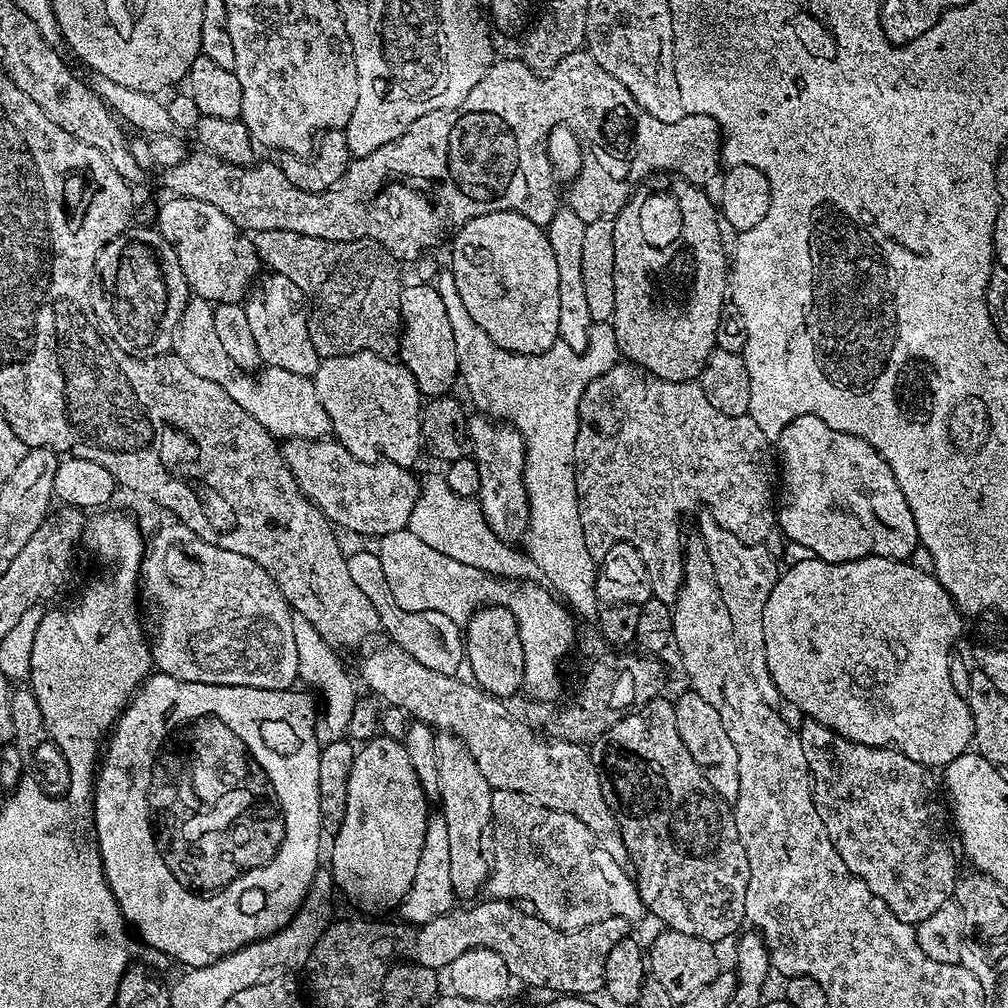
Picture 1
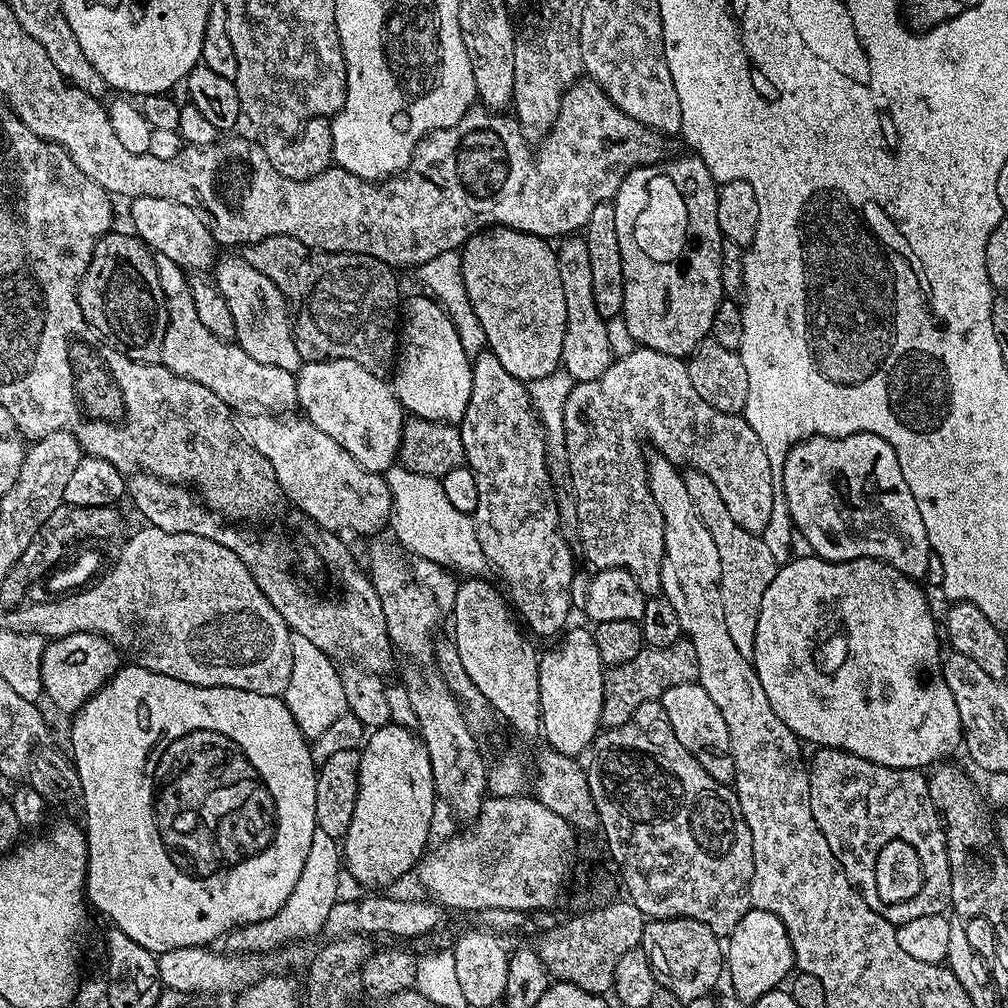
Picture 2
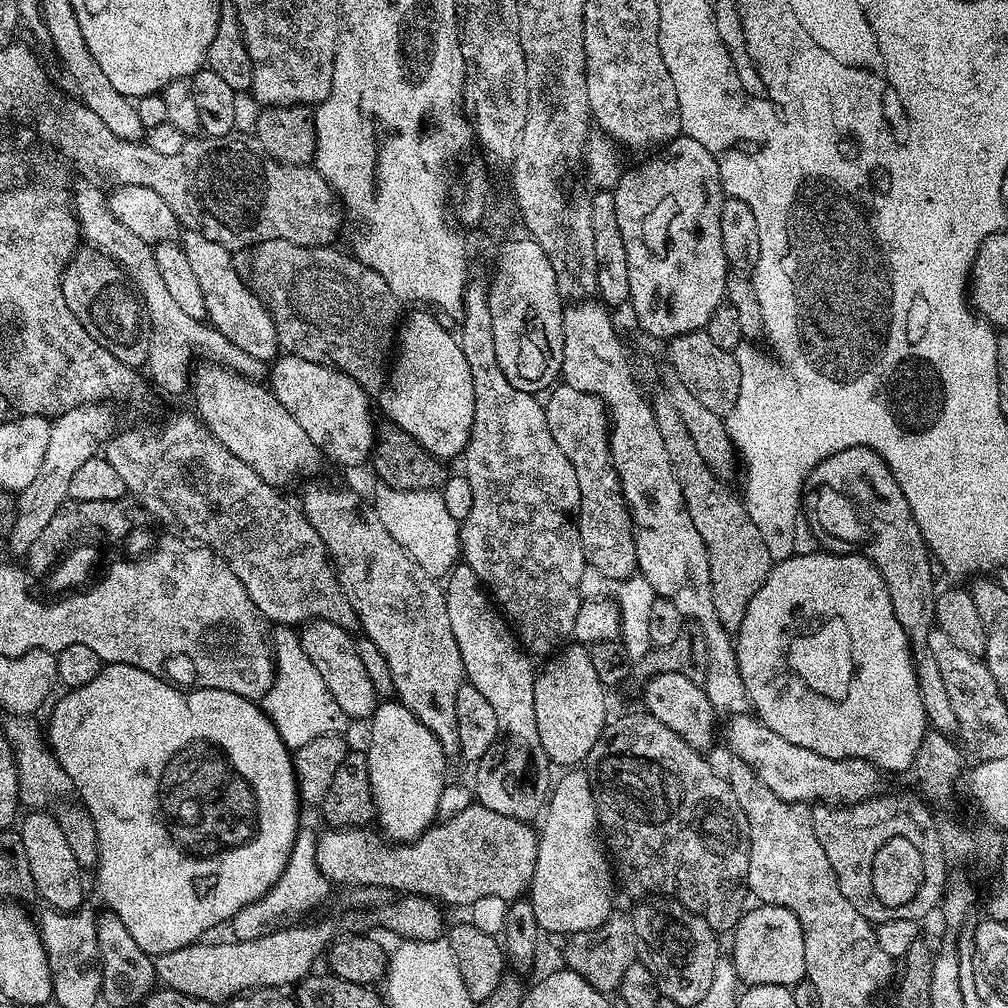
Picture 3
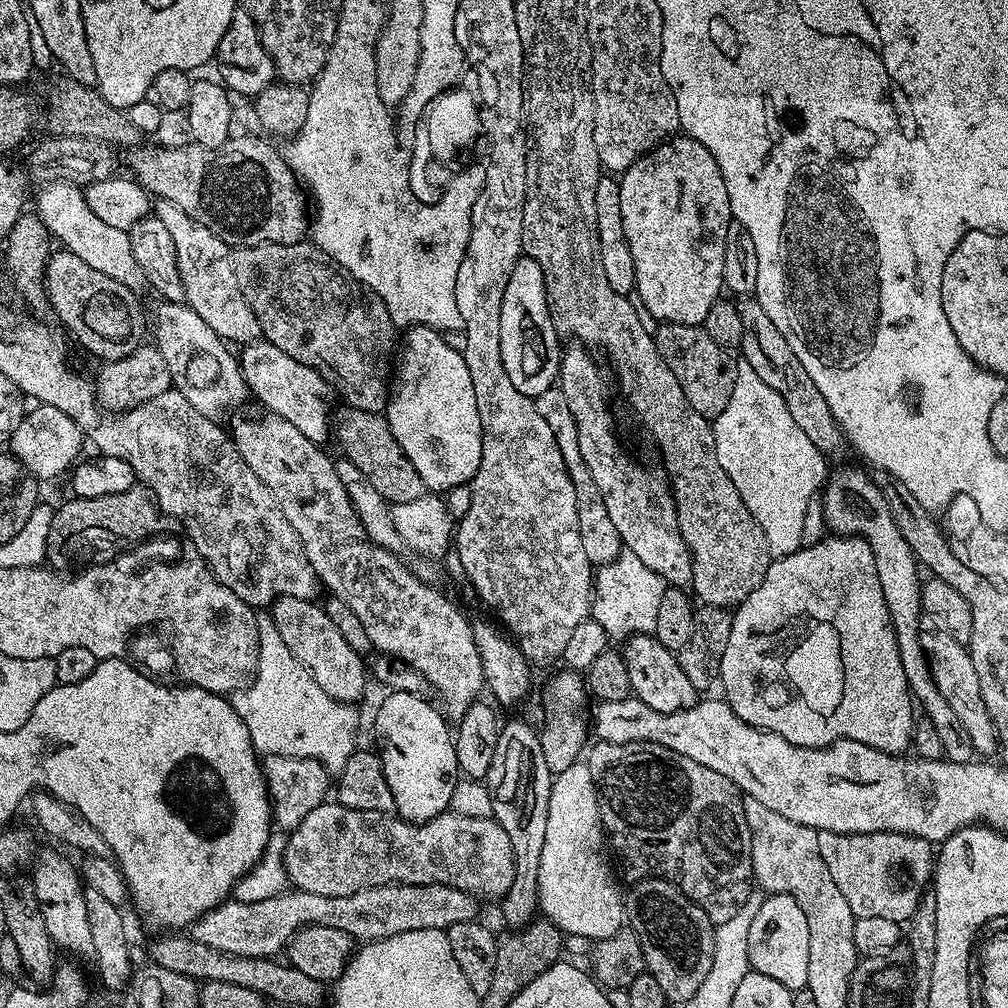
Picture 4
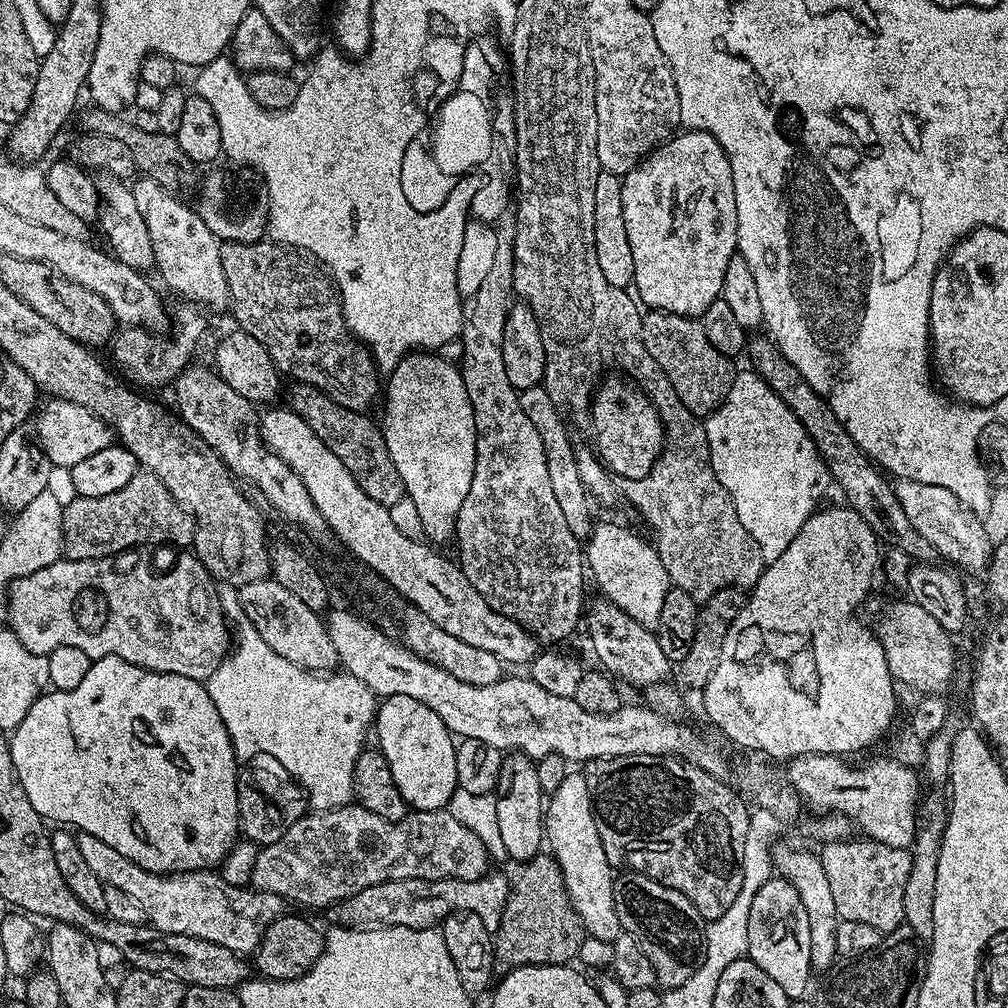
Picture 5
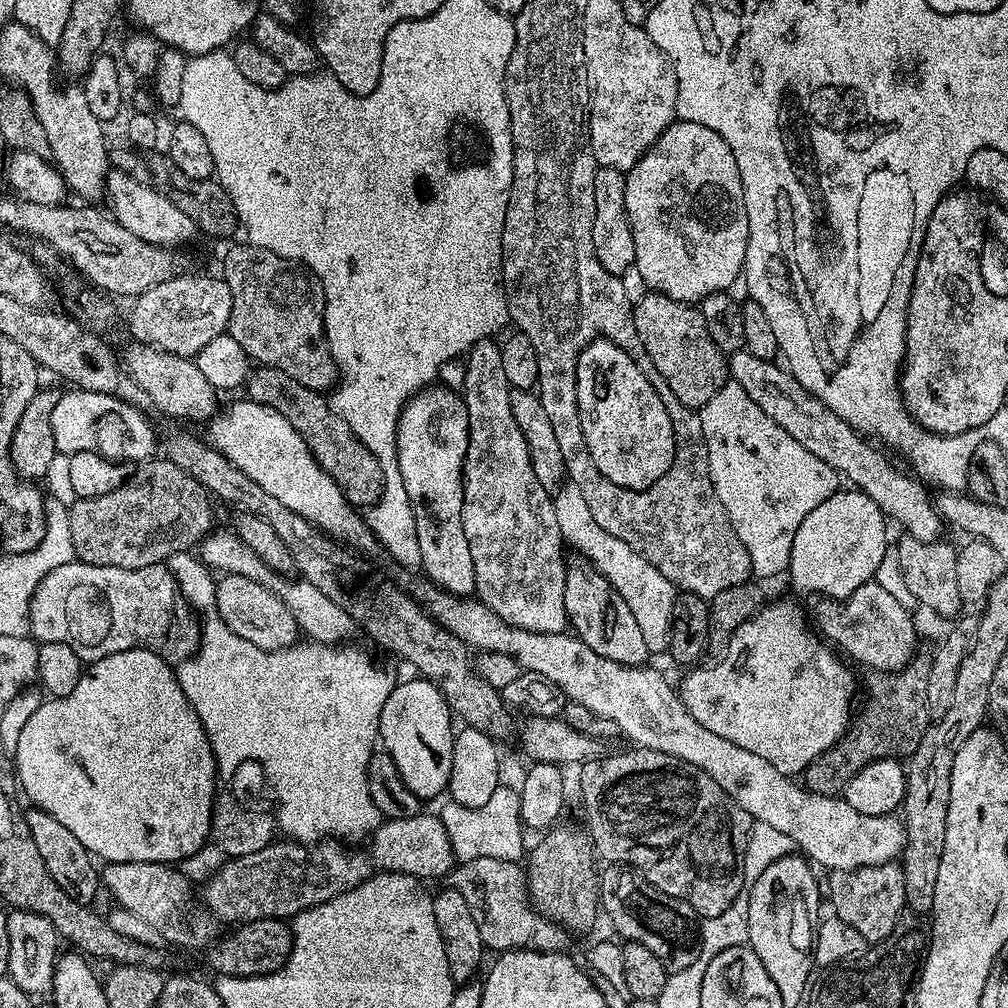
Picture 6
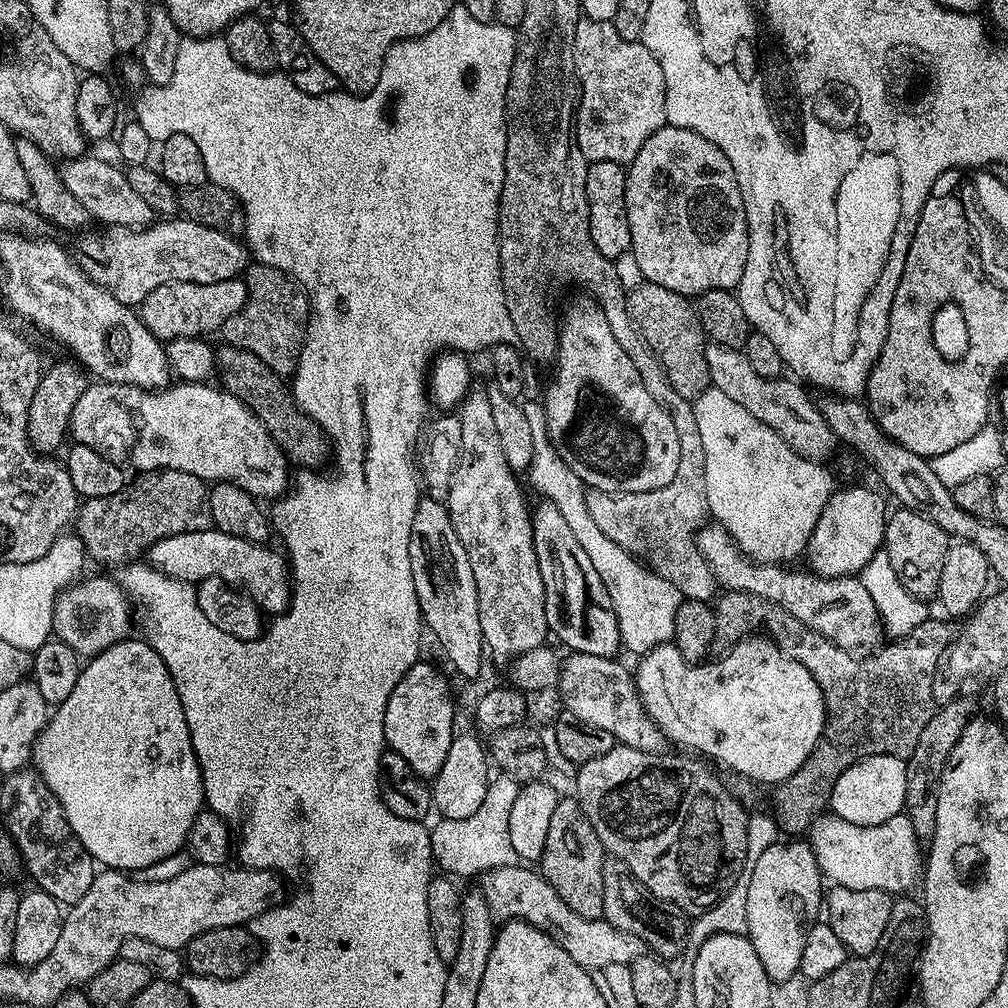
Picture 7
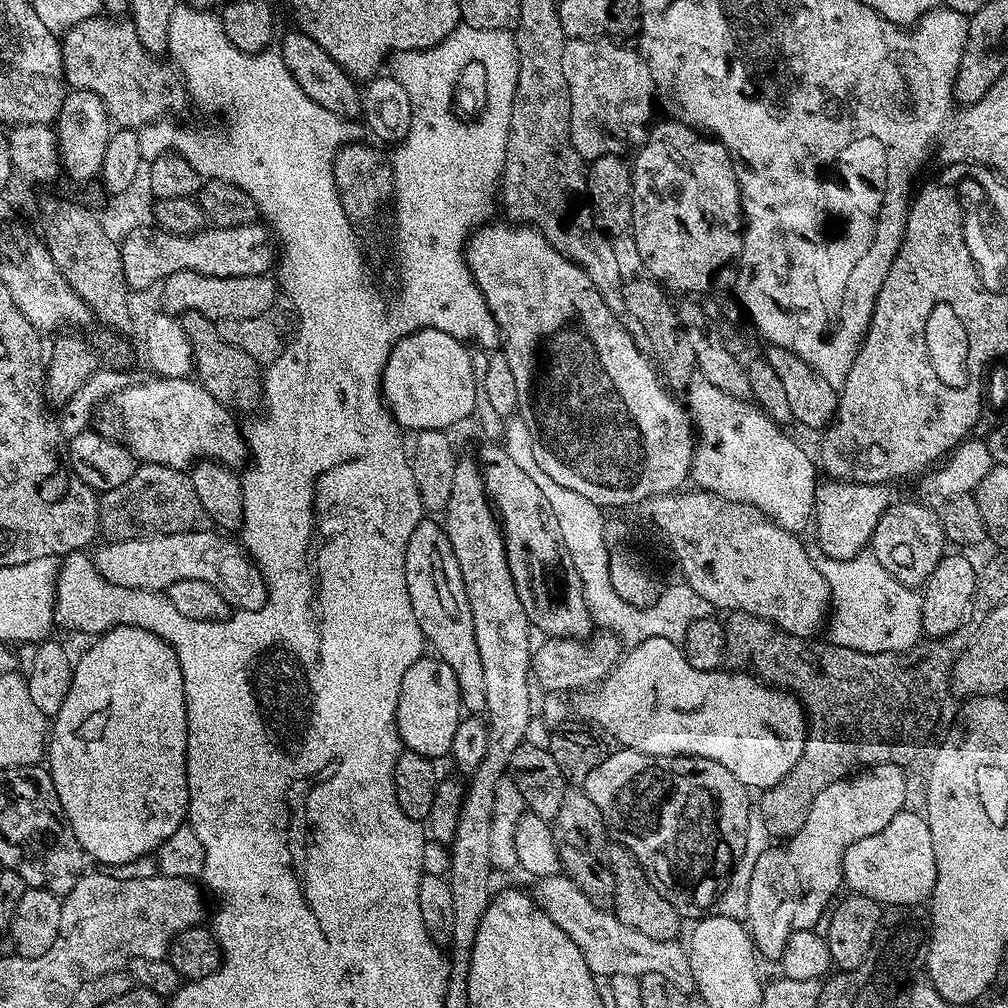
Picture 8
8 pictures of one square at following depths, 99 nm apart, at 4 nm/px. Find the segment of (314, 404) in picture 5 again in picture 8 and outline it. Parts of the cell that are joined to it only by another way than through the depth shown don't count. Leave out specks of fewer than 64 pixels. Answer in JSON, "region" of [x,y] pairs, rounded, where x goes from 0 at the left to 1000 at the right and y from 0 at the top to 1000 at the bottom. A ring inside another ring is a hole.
{"region":[[[184,310],[178,314],[178,319],[185,327],[185,335],[188,335],[192,373],[197,381],[208,391],[212,391],[216,399],[225,401],[227,406],[235,410],[253,410],[259,404],[262,395],[259,362],[255,361],[252,355],[248,355],[244,347],[228,343],[228,339],[220,335],[215,318],[207,317],[205,313],[195,310]]]}

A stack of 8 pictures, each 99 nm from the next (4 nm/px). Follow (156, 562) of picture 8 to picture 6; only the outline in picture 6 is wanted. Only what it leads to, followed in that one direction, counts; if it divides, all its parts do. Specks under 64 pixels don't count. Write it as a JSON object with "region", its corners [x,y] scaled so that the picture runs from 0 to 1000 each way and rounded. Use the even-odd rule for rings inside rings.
{"region":[[[214,526],[203,532],[196,541],[196,553],[207,564],[215,568],[240,569],[240,573],[250,573],[252,577],[264,581],[264,585],[276,589],[276,593],[284,597],[288,609],[292,609],[299,628],[307,636],[337,641],[348,636],[345,634],[348,633],[349,626],[354,626],[353,616],[336,597],[319,589],[319,585],[315,585],[315,581],[312,581],[307,575],[301,573],[286,575],[290,573],[266,563],[264,558],[260,558],[260,554],[256,554],[256,550],[252,550],[252,546],[248,546],[248,542],[244,542],[244,538],[240,538],[229,527]]]}

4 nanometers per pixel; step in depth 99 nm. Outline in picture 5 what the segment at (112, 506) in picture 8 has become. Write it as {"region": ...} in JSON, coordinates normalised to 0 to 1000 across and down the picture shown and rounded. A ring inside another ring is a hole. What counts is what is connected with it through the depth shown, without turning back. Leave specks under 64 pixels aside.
{"region":[[[138,467],[125,478],[121,486],[105,490],[102,494],[85,494],[75,492],[63,500],[62,514],[63,551],[68,556],[107,556],[126,544],[139,544],[142,540],[172,540],[175,546],[183,546],[191,539],[194,530],[194,517],[161,482],[161,478],[152,468]]]}

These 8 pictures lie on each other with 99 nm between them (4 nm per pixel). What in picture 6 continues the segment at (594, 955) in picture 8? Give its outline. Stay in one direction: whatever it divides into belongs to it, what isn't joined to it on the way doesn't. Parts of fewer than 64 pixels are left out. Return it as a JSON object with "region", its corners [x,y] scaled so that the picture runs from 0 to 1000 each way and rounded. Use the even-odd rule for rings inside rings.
{"region":[[[470,851],[453,856],[442,870],[443,880],[454,883],[458,891],[468,900],[472,906],[472,914],[478,927],[478,935],[481,941],[495,946],[514,940],[526,940],[529,944],[560,944],[563,941],[565,926],[563,921],[553,914],[544,913],[528,899],[524,892],[524,870],[521,862],[510,854],[499,854],[495,851]]]}

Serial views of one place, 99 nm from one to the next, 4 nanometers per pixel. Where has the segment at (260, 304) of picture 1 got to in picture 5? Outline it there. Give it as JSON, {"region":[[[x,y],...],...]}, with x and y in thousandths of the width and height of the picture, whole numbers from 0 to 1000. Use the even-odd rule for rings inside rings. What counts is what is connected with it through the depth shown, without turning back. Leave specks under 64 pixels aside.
{"region":[[[136,178],[130,184],[130,188],[133,200],[137,200],[137,208],[145,219],[145,228],[149,228],[149,240],[153,240],[155,256],[154,269],[159,270],[164,284],[184,294],[187,297],[184,299],[191,303],[211,306],[214,310],[222,306],[223,309],[227,305],[228,295],[224,272],[220,268],[219,239],[214,237],[208,224],[200,220],[189,201],[182,202],[176,191],[165,189],[153,178]]]}

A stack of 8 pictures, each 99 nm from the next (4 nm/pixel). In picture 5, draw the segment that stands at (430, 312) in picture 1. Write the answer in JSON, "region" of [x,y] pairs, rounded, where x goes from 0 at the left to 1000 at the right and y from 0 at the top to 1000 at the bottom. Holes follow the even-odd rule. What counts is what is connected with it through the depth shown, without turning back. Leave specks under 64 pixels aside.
{"region":[[[414,347],[397,357],[395,363],[384,374],[379,401],[380,397],[379,428],[383,435],[383,446],[387,446],[387,454],[391,454],[395,470],[399,470],[404,495],[411,498],[415,514],[419,514],[421,532],[430,541],[440,542],[437,540],[442,539],[443,536],[445,539],[451,533],[454,506],[458,506],[458,498],[462,498],[466,478],[470,478],[472,420],[466,395],[462,391],[462,379],[449,358],[447,361],[446,358],[439,357],[437,351]]]}

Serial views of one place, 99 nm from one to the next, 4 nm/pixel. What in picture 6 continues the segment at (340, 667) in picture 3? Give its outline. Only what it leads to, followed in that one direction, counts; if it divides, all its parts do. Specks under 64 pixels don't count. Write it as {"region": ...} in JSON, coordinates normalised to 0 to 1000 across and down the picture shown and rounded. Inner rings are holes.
{"region":[[[222,569],[213,576],[212,603],[236,631],[244,633],[253,641],[264,646],[276,646],[295,638],[299,630],[296,617],[284,597],[276,593],[264,581],[252,577],[250,573],[240,573],[240,569]]]}

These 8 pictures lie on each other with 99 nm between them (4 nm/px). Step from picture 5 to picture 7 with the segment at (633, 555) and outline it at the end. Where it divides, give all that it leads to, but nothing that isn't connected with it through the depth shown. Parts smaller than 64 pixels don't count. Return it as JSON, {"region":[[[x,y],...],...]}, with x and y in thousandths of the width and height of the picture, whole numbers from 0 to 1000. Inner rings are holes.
{"region":[[[529,436],[527,468],[529,482],[537,488],[535,491],[539,495],[554,502],[558,514],[562,514],[566,528],[569,529],[569,534],[573,534],[573,542],[581,546],[589,565],[593,565],[597,577],[602,581],[607,602],[611,605],[618,642],[631,647],[630,649],[638,649],[646,643],[652,643],[654,639],[664,638],[669,629],[669,609],[673,609],[677,594],[675,586],[665,577],[661,577],[661,573],[651,570],[646,563],[617,546],[613,538],[605,538],[605,534],[601,534],[601,530],[593,526],[589,514],[585,514],[585,506],[581,504],[580,481],[575,479],[573,470],[569,470],[569,466],[565,466],[558,458],[547,437]]]}

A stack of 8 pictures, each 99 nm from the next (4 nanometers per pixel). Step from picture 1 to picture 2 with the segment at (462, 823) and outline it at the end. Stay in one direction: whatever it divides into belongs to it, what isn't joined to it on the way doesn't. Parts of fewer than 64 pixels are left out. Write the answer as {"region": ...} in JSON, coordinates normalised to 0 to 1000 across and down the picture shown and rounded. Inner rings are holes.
{"region":[[[436,666],[409,667],[403,672],[407,697],[415,708],[415,729],[421,735],[423,748],[427,748],[427,762],[431,764],[433,789],[446,798],[453,814],[471,814],[475,810],[484,786],[484,763],[476,747],[477,735],[462,720],[460,703],[452,690],[445,686]]]}

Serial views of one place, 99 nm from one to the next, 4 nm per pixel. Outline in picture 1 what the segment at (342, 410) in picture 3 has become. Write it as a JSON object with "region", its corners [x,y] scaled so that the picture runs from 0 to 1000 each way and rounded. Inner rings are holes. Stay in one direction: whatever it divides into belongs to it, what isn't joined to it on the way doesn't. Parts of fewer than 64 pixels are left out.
{"region":[[[348,349],[346,353],[318,356],[312,376],[315,395],[323,403],[323,411],[327,411],[328,432],[351,454],[364,460],[386,456],[400,464],[412,461],[417,444],[419,448],[419,394],[400,360],[370,349]]]}

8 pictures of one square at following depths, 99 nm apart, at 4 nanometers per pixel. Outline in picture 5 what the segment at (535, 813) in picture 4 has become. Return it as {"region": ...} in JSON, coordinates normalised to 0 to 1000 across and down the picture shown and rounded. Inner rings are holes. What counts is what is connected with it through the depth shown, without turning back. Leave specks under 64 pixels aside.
{"region":[[[505,745],[496,755],[496,771],[492,777],[490,789],[493,796],[495,826],[498,827],[498,837],[501,840],[503,852],[519,855],[537,848],[538,841],[536,841],[536,837],[538,839],[541,836],[542,787],[535,779],[534,764],[529,751],[523,750],[521,746]]]}

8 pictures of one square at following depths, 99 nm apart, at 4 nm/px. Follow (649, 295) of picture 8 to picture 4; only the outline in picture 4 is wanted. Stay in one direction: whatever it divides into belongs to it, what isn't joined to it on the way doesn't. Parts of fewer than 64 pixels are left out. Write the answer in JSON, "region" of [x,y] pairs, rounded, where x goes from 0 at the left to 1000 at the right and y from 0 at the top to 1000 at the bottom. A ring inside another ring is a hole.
{"region":[[[660,321],[654,322],[655,326],[650,326],[649,336],[653,343],[653,351],[657,351],[657,359],[665,363],[665,371],[673,375],[673,383],[677,383],[677,391],[681,391],[681,399],[692,407],[702,418],[709,417],[716,407],[720,407],[724,399],[724,391],[728,391],[728,379],[730,378],[731,354],[723,346],[712,343],[712,339],[707,339],[704,331],[693,321]]]}

